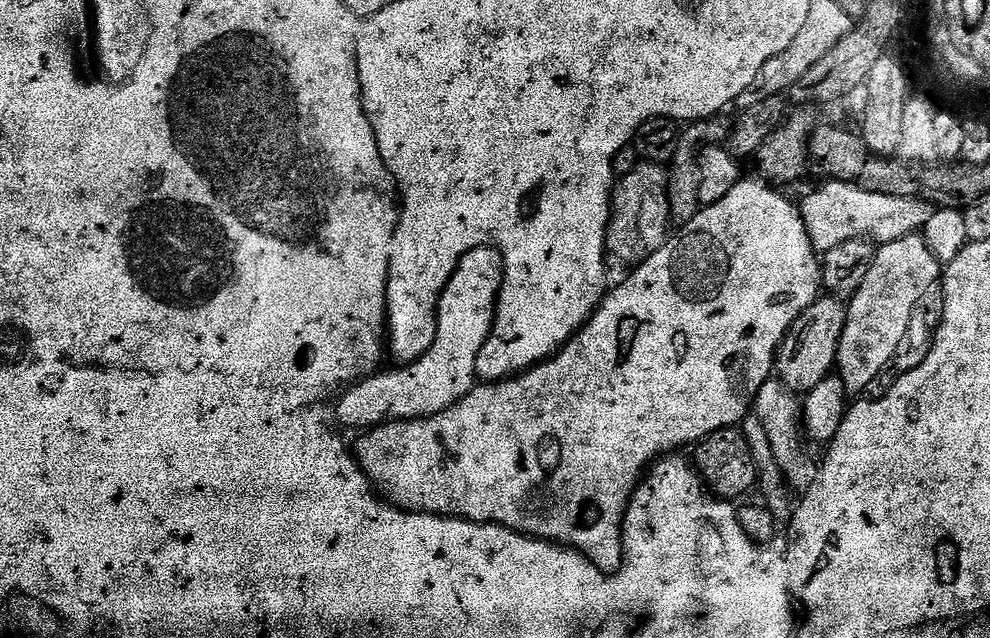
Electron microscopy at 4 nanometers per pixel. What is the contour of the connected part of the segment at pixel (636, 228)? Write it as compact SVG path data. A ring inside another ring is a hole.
M647 162L637 163L637 168L632 168L624 177L615 181L612 190L612 217L608 223L607 251L612 252L627 266L635 266L646 262L668 241L670 229L668 224L672 220L672 208L668 205L668 173L661 165Z

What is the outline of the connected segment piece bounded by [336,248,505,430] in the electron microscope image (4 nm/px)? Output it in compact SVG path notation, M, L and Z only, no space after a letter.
M481 248L463 256L436 304L436 333L430 350L426 350L426 354L422 354L422 358L418 358L413 364L396 366L393 372L377 371L345 387L339 393L340 401L336 404L337 422L344 428L367 430L386 424L389 420L425 420L428 416L454 406L463 396L470 394L470 390L478 383L478 354L484 352L484 343L492 333L492 323L496 321L496 310L504 290L504 278L504 255L500 253L500 249Z

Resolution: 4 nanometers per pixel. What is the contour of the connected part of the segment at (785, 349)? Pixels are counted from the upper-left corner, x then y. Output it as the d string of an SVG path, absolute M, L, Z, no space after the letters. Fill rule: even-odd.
M821 295L792 323L776 351L775 375L780 383L797 394L806 394L836 368L836 355L846 326L848 309L837 297Z

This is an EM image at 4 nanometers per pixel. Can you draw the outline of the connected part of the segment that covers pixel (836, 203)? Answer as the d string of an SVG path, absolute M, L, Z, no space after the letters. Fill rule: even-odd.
M828 180L824 183L824 186L800 202L798 208L812 247L820 254L848 241L869 239L881 245L915 235L923 231L935 212L932 205L920 198L894 198L886 194L871 194L870 191L858 189L856 184L842 183L840 180Z

